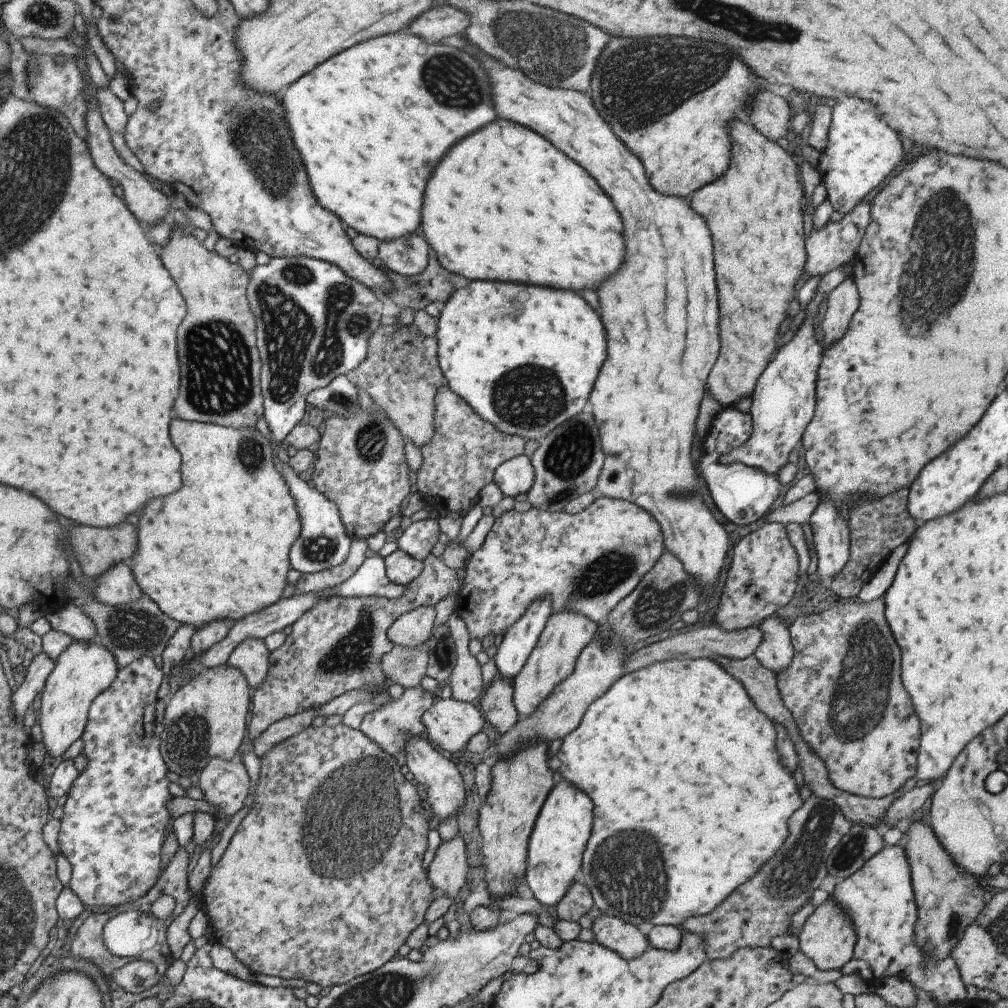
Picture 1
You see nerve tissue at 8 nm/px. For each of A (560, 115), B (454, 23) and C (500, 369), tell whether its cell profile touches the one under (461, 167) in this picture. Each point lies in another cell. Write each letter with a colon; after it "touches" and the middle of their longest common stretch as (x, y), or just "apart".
A: touches (590, 177)
B: apart
C: touches (526, 283)

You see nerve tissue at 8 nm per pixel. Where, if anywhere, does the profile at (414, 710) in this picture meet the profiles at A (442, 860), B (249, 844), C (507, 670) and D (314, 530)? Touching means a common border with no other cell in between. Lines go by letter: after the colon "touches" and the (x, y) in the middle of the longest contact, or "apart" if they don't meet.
A: apart
B: touches (375, 742)
C: apart
D: apart

